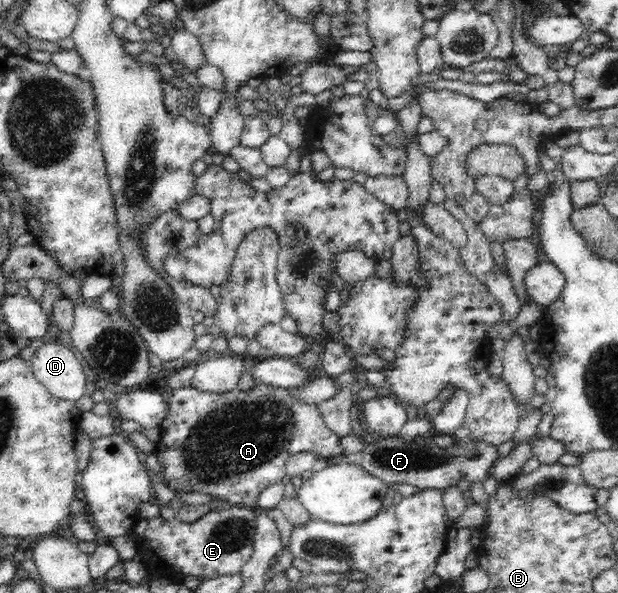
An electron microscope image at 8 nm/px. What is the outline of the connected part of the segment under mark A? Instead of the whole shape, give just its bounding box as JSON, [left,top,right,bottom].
[155,383,343,508]

